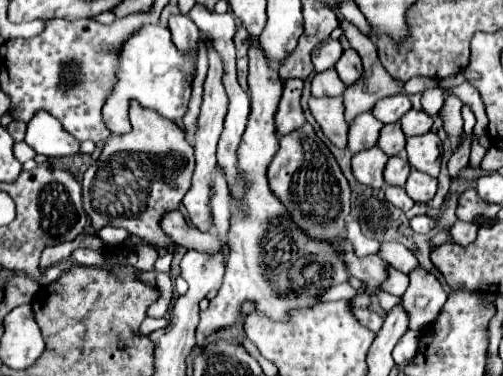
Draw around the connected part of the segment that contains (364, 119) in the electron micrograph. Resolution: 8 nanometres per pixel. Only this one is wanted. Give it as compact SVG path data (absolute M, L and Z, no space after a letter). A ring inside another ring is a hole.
M369 112L359 114L351 126L349 126L349 150L351 152L359 152L359 150L367 150L373 148L377 144L379 138L379 130L381 130L381 122L375 120Z

